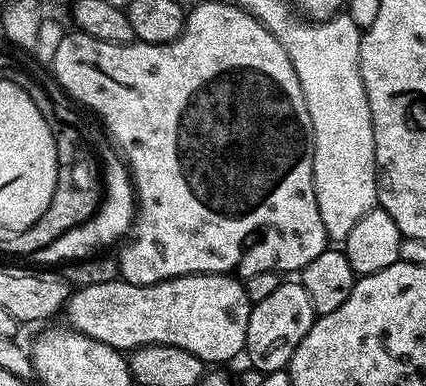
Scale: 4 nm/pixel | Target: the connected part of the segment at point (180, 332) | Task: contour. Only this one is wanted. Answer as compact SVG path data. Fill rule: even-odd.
M226 273L224 275L180 275L179 277L175 277L174 279L164 279L163 281L159 281L155 285L143 285L142 287L138 283L126 283L120 278L112 279L112 281L110 281L109 283L100 283L99 285L87 285L86 287L74 290L72 294L70 294L69 301L67 304L67 316L69 315L68 326L72 328L72 330L78 331L79 333L83 333L84 335L86 335L87 337L91 337L95 341L103 341L103 345L111 345L116 349L116 351L128 353L133 351L137 347L146 347L147 345L155 345L156 343L158 343L159 345L175 345L179 349L187 349L187 353L195 353L195 357L199 357L202 363L206 365L212 365L212 363L225 363L228 361L228 359L235 358L237 354L240 356L242 352L244 352L245 338L247 337L247 321L249 320L249 314L251 313L252 308L253 304L250 303L249 298L247 297L244 282L242 282L242 280L238 278L238 276L232 273Z

